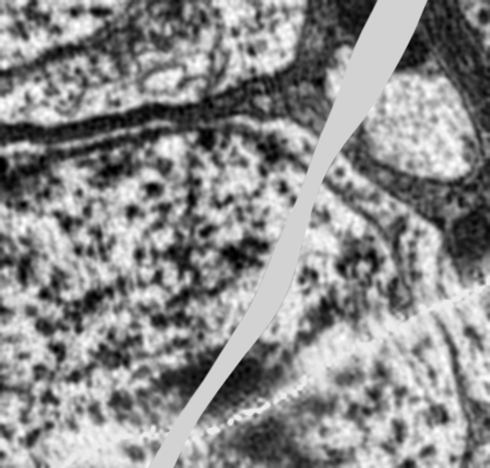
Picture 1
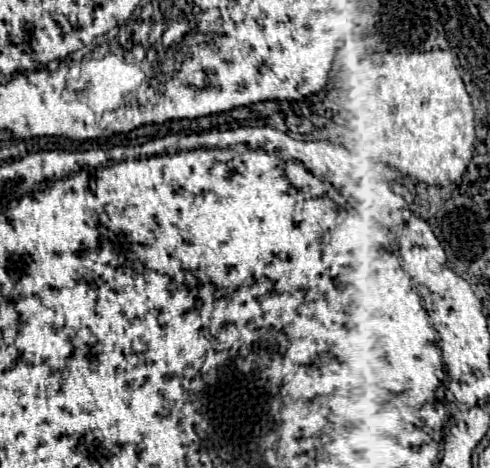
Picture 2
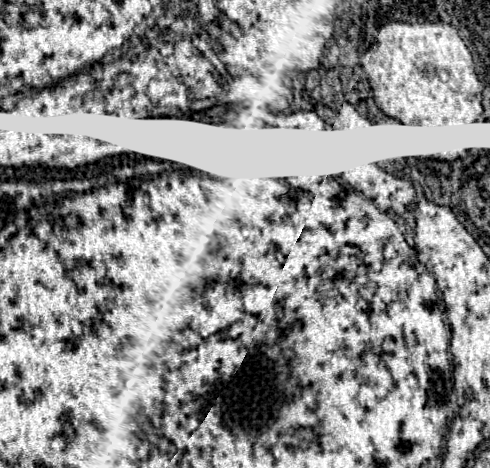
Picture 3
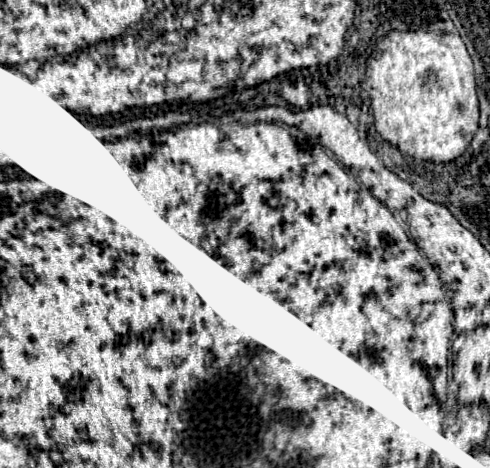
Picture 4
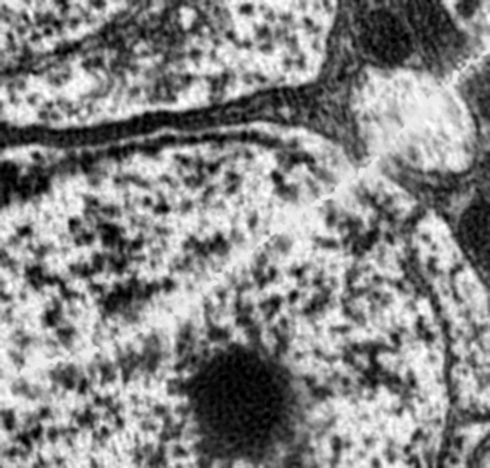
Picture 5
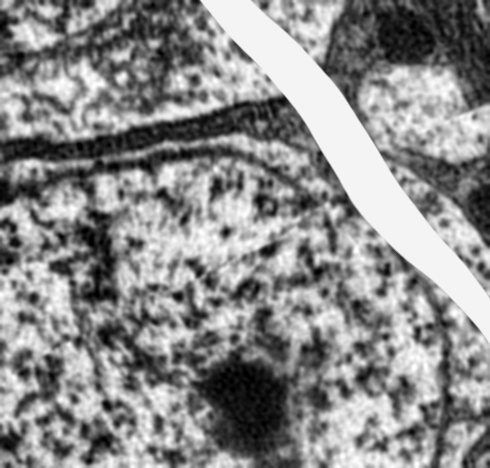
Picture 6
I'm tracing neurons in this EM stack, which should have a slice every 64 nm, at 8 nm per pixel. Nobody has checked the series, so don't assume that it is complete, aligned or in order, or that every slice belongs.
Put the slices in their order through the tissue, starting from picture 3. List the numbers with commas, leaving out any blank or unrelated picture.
3, 4, 1, 5, 6, 2

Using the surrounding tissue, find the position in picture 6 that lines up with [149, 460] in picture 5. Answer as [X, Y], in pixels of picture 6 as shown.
[168, 457]

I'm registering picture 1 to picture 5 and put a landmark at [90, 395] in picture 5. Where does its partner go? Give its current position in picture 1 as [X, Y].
[57, 390]

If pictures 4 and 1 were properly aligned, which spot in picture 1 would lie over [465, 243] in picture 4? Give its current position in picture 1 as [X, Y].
[445, 266]

